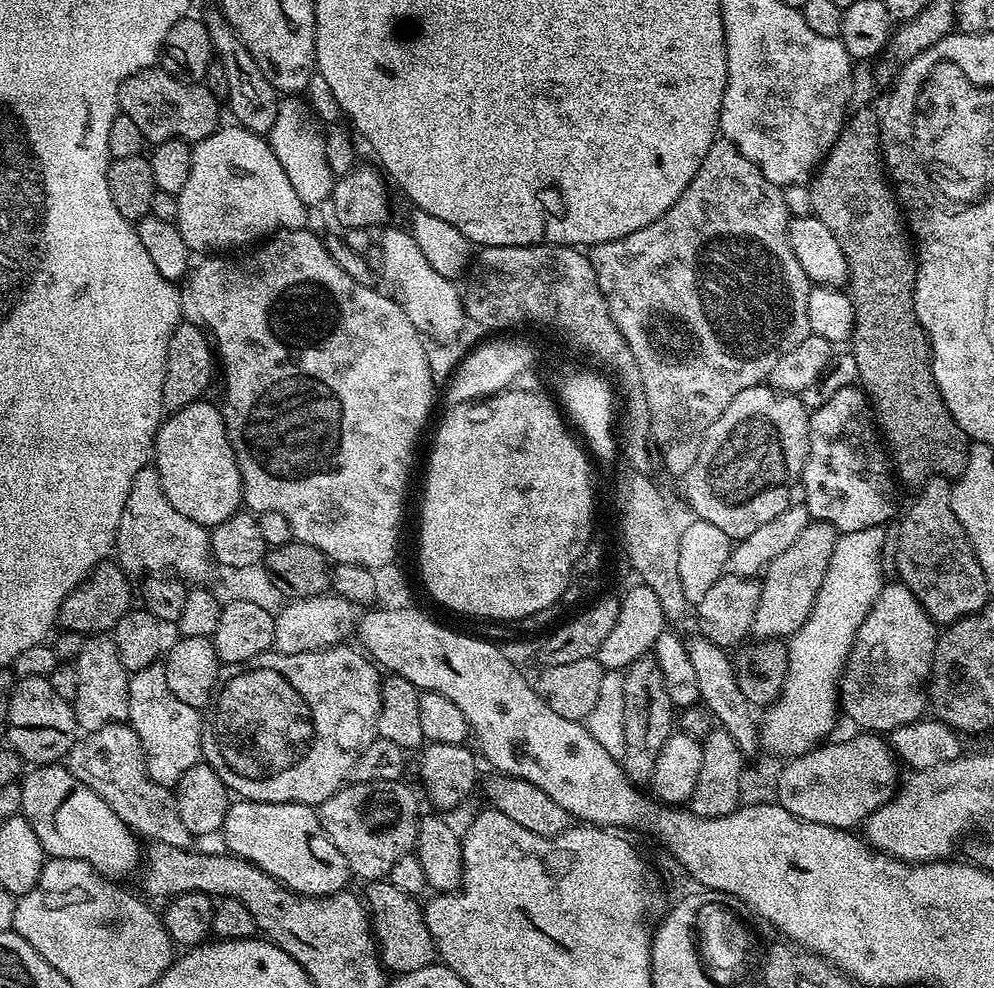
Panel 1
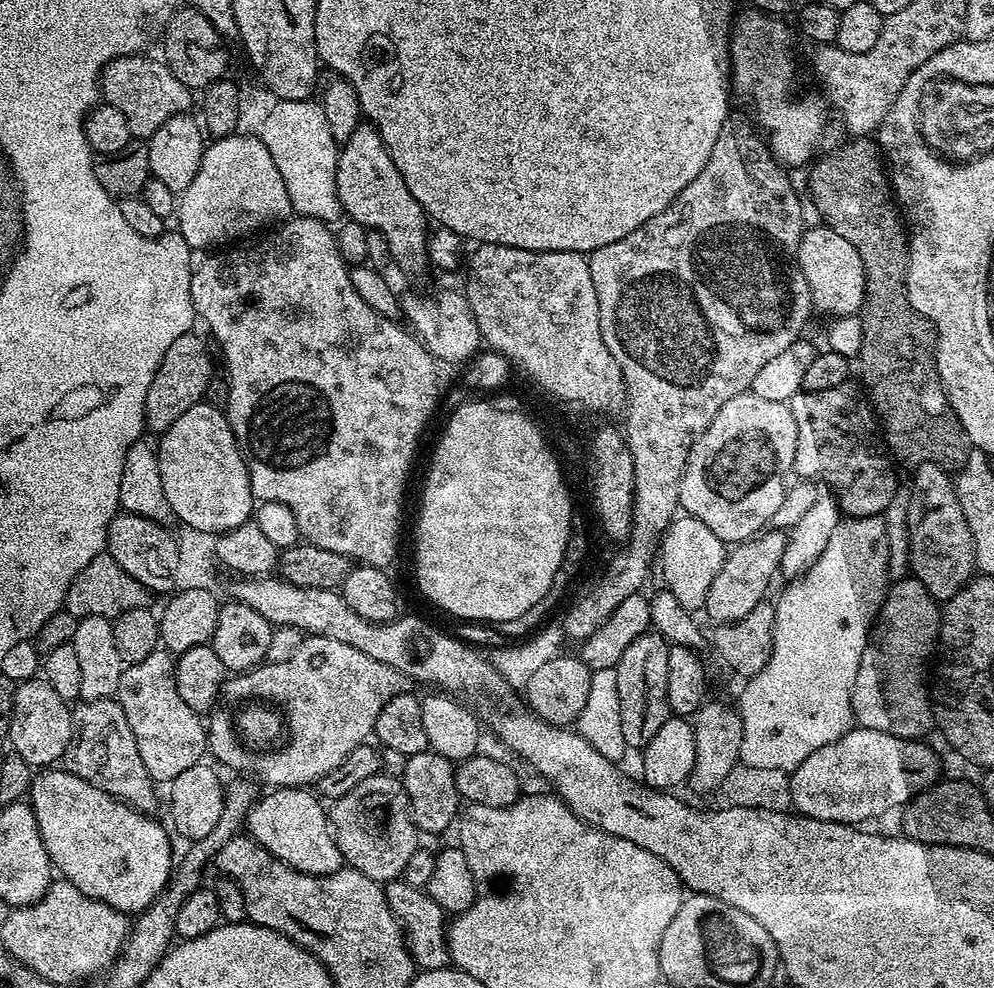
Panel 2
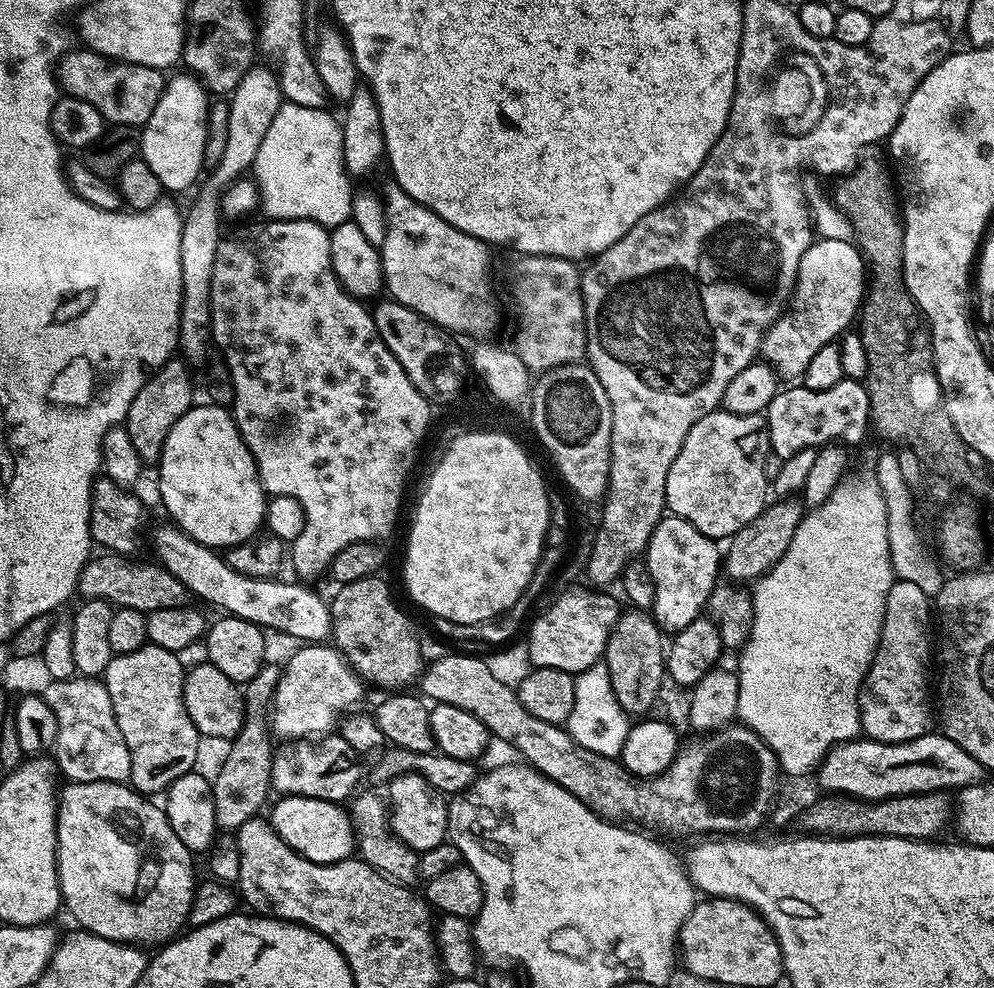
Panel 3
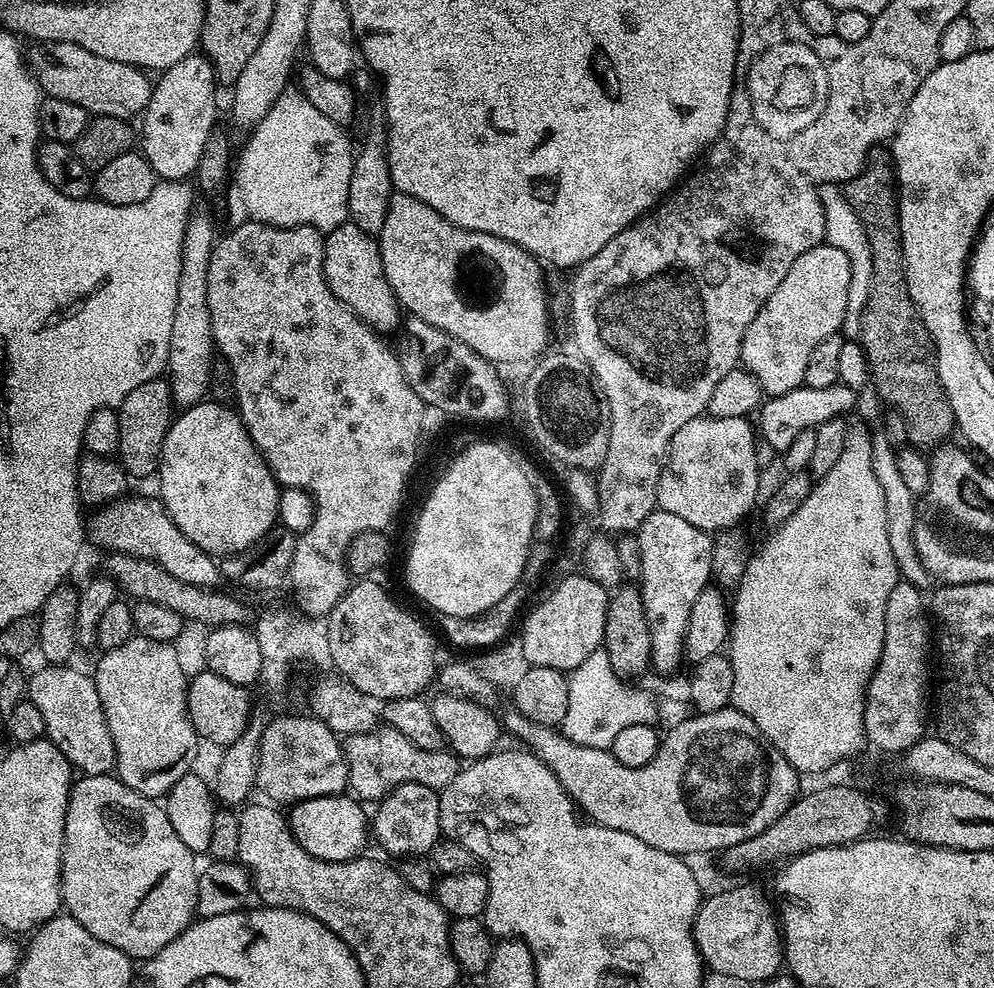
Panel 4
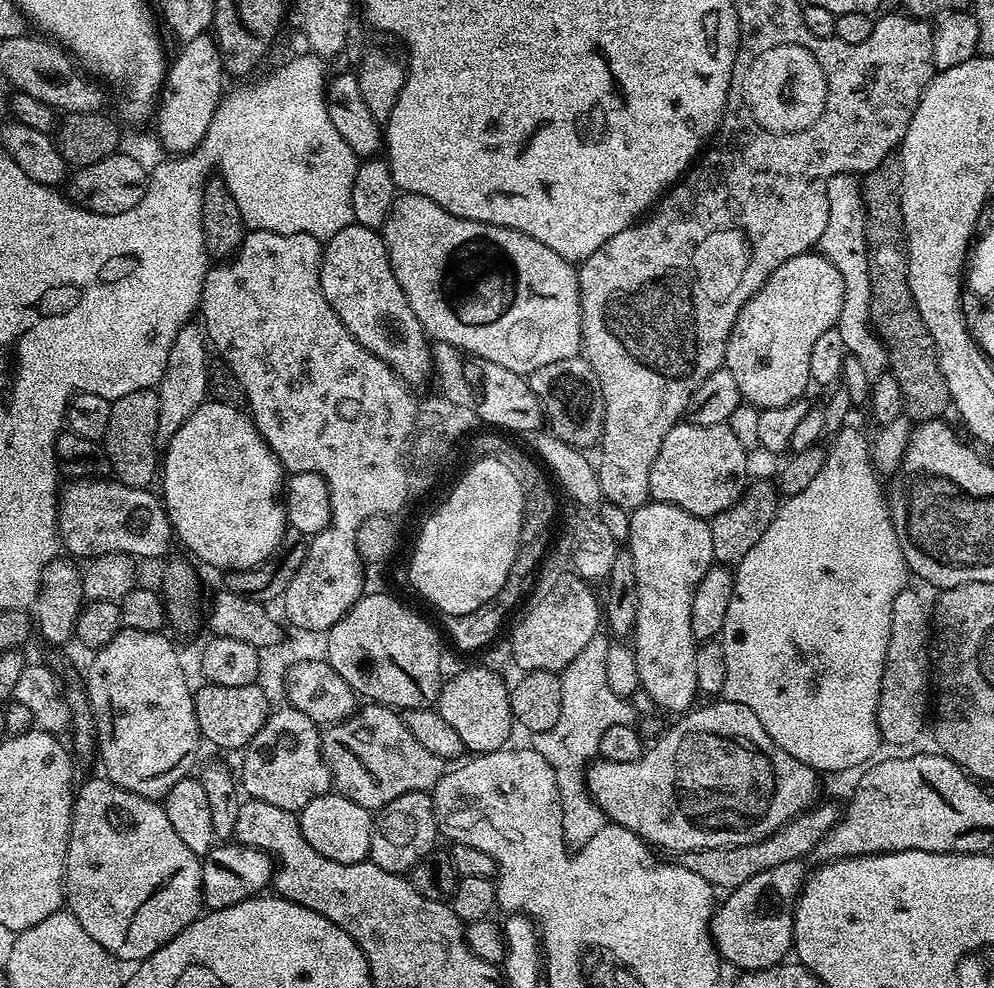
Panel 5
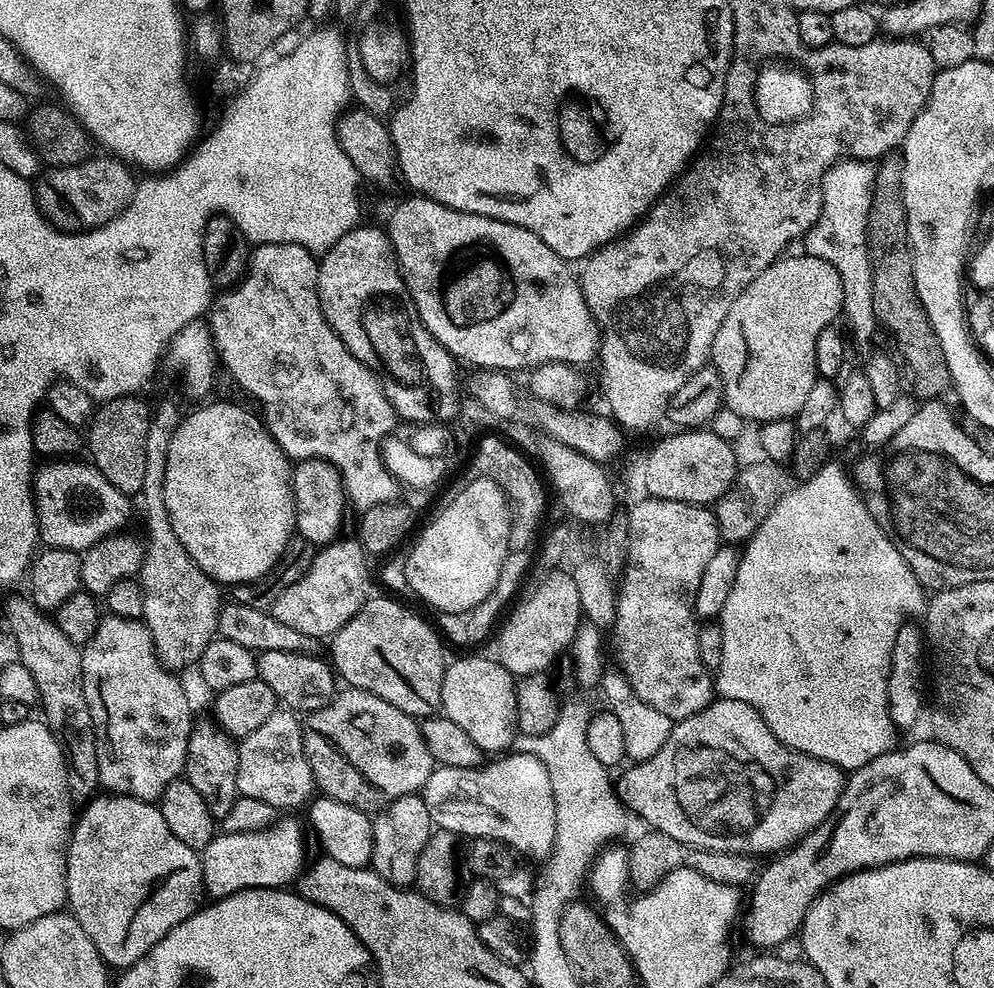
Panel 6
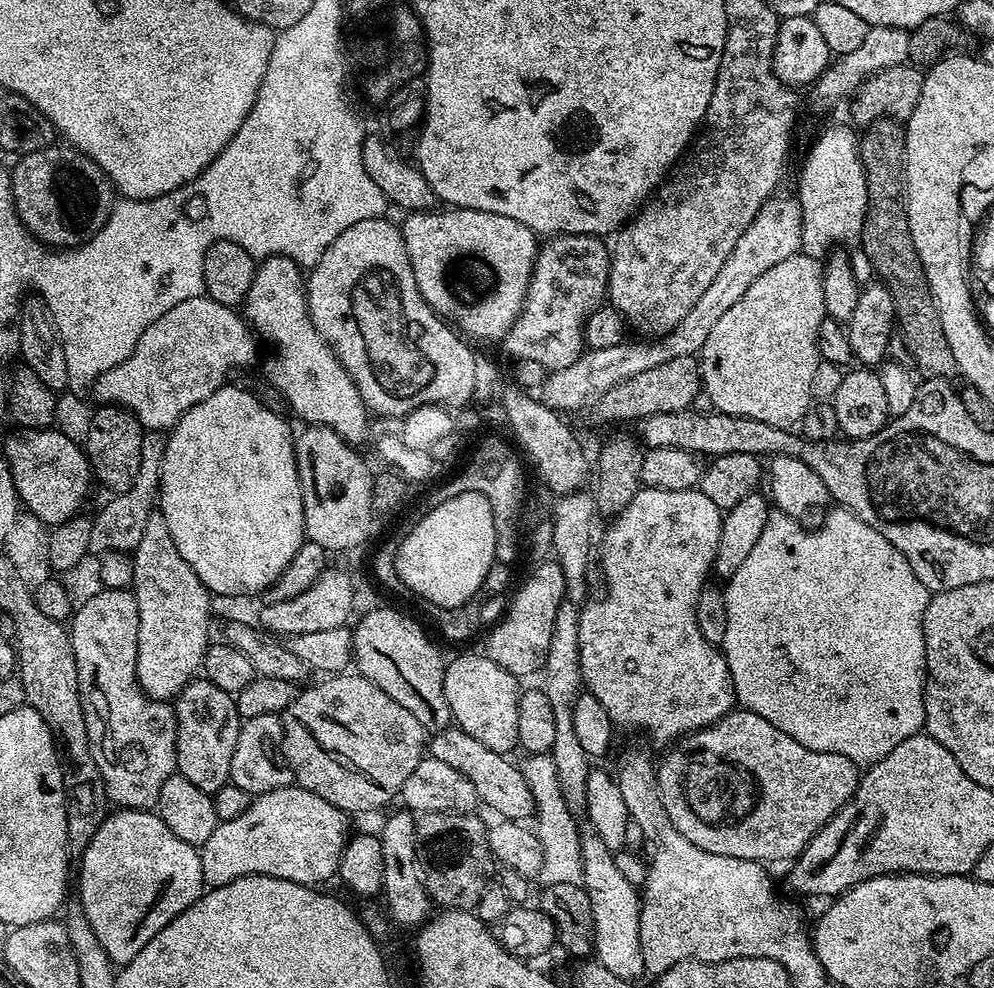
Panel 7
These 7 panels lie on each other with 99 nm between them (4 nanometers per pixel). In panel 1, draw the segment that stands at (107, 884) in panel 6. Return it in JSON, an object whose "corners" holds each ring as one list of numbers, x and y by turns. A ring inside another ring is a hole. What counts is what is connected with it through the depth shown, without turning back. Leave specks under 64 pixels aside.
{"corners":[[63,763,42,764,23,773,19,781,22,790,22,806,20,807,24,819,30,822,34,834,38,834,38,842,44,847,49,857,74,858,92,865,105,878,120,878,128,876,132,867,139,865,142,860,142,844,132,829,122,820,90,788,78,780,71,770]]}

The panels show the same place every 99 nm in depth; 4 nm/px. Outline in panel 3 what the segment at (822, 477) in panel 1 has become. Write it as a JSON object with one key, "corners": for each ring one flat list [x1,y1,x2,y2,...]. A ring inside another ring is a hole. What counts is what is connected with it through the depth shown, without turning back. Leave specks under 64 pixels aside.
{"corners":[[848,377,829,390,810,390,802,384,796,388,785,387,774,396,764,411,764,417,769,449,780,460,788,459,800,450,817,449,834,441,858,444,870,428,868,389,861,381]]}

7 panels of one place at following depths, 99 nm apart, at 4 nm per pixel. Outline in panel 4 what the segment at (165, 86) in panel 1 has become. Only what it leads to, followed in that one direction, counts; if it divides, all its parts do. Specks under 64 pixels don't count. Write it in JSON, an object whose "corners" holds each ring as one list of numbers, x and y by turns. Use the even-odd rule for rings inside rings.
{"corners":[[56,44,53,49,53,52,36,52,33,54,33,56,30,56,31,71,34,73,36,79,40,81,40,90,45,97,51,98,52,100,65,100,66,102,74,102,74,106,82,106,93,117,116,116,120,120,128,120,129,118,133,118,132,116,139,117,141,113,144,112,145,108,151,100,151,94,154,85,153,77,148,77,151,75,149,75,145,69,135,68,132,64,114,62,110,58,98,58,98,54,90,54,90,50,86,50,77,44]]}

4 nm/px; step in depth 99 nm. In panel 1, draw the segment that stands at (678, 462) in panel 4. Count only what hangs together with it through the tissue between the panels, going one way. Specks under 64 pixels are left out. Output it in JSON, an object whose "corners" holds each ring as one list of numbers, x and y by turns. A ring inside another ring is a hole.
{"corners":[[764,384,742,390,718,422,706,430,694,466,683,477,684,492,695,515,739,542,782,514,793,499,792,483,803,474,809,413,799,395,778,392]]}

